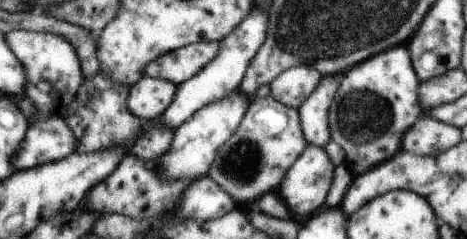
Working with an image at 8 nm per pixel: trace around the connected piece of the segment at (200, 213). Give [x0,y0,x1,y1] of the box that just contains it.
[180,176,236,221]

